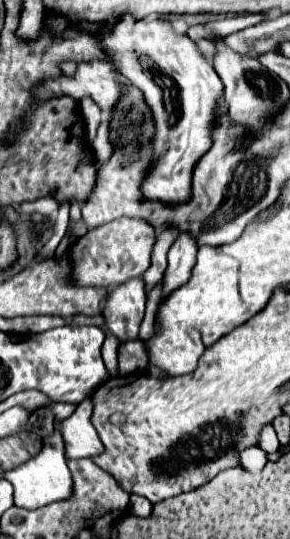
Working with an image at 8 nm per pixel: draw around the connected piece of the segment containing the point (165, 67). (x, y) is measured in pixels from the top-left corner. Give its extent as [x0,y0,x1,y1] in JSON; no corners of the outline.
[102,17,224,207]

